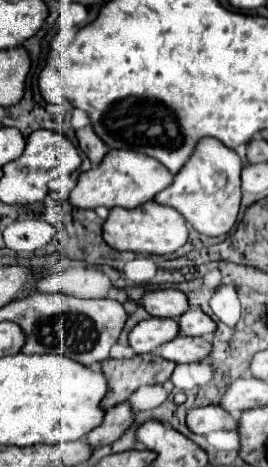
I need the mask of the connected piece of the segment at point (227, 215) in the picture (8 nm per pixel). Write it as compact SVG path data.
M204 138L196 144L188 164L174 174L174 180L168 188L156 194L158 204L166 204L176 208L184 220L204 236L224 236L236 224L238 210L240 210L240 170L242 162L236 150L226 148L216 138Z

